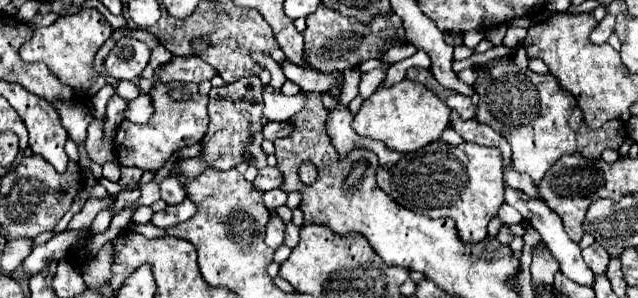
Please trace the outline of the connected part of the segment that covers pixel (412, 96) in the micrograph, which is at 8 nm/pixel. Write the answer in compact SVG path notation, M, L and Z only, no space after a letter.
M404 78L392 86L378 86L378 90L364 100L362 108L354 116L352 128L356 134L380 140L390 150L414 152L440 138L442 130L450 122L450 108L424 84Z

